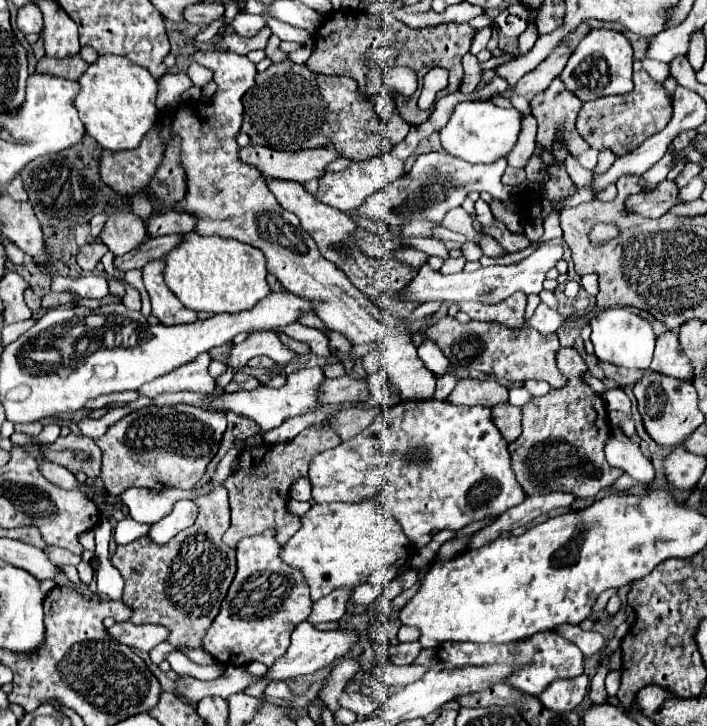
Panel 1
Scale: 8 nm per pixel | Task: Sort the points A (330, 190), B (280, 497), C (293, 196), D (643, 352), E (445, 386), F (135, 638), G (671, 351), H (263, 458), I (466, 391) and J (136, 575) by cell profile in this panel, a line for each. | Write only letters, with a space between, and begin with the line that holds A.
A
B H
C
D
E
F
G
I
J

